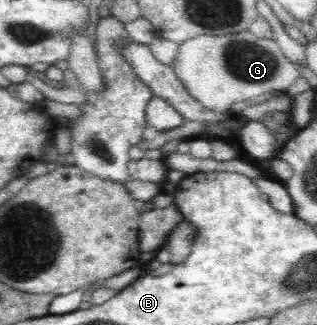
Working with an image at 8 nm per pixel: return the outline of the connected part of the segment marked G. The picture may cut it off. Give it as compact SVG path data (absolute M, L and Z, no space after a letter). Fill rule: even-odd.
M249 30L185 40L179 45L172 69L195 101L205 109L228 115L232 115L234 103L273 91L286 92L301 76L273 39L255 36Z

